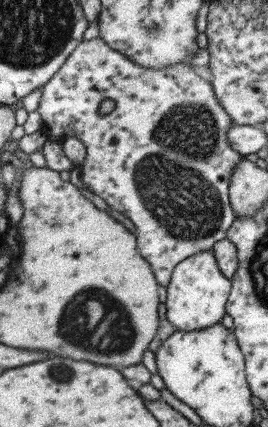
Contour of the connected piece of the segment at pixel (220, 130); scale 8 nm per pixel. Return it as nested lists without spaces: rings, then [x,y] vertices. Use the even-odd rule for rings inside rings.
[[[100,37],[90,40],[83,39],[70,52],[70,55],[57,69],[57,72],[42,87],[42,93],[35,110],[40,115],[40,129],[47,138],[55,139],[56,141],[59,141],[60,138],[63,141],[66,136],[75,135],[82,142],[85,148],[85,156],[80,167],[79,179],[94,195],[98,195],[100,199],[103,199],[112,210],[122,213],[134,224],[137,252],[147,261],[156,283],[167,286],[172,270],[177,263],[191,255],[211,249],[217,241],[225,238],[228,227],[232,225],[236,217],[230,207],[229,197],[227,196],[228,182],[232,168],[245,156],[241,153],[236,153],[227,144],[225,132],[232,127],[230,125],[231,117],[222,109],[219,102],[216,102],[216,96],[214,96],[211,86],[192,70],[190,64],[177,63],[162,69],[140,67],[130,59],[127,59],[123,53],[110,49],[108,44]],[[104,99],[114,101],[114,107],[109,113],[100,115],[98,114],[98,105]]]

